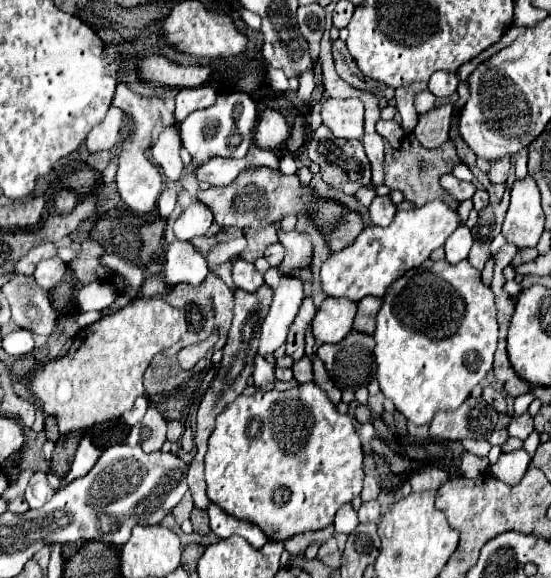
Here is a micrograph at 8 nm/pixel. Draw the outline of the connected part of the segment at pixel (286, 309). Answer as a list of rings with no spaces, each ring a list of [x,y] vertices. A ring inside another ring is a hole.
[[[269,268],[263,274],[263,278],[275,292],[271,310],[267,318],[261,322],[259,354],[267,356],[285,344],[289,326],[297,316],[297,310],[303,300],[303,288],[299,278],[285,278],[277,272],[277,268]]]

